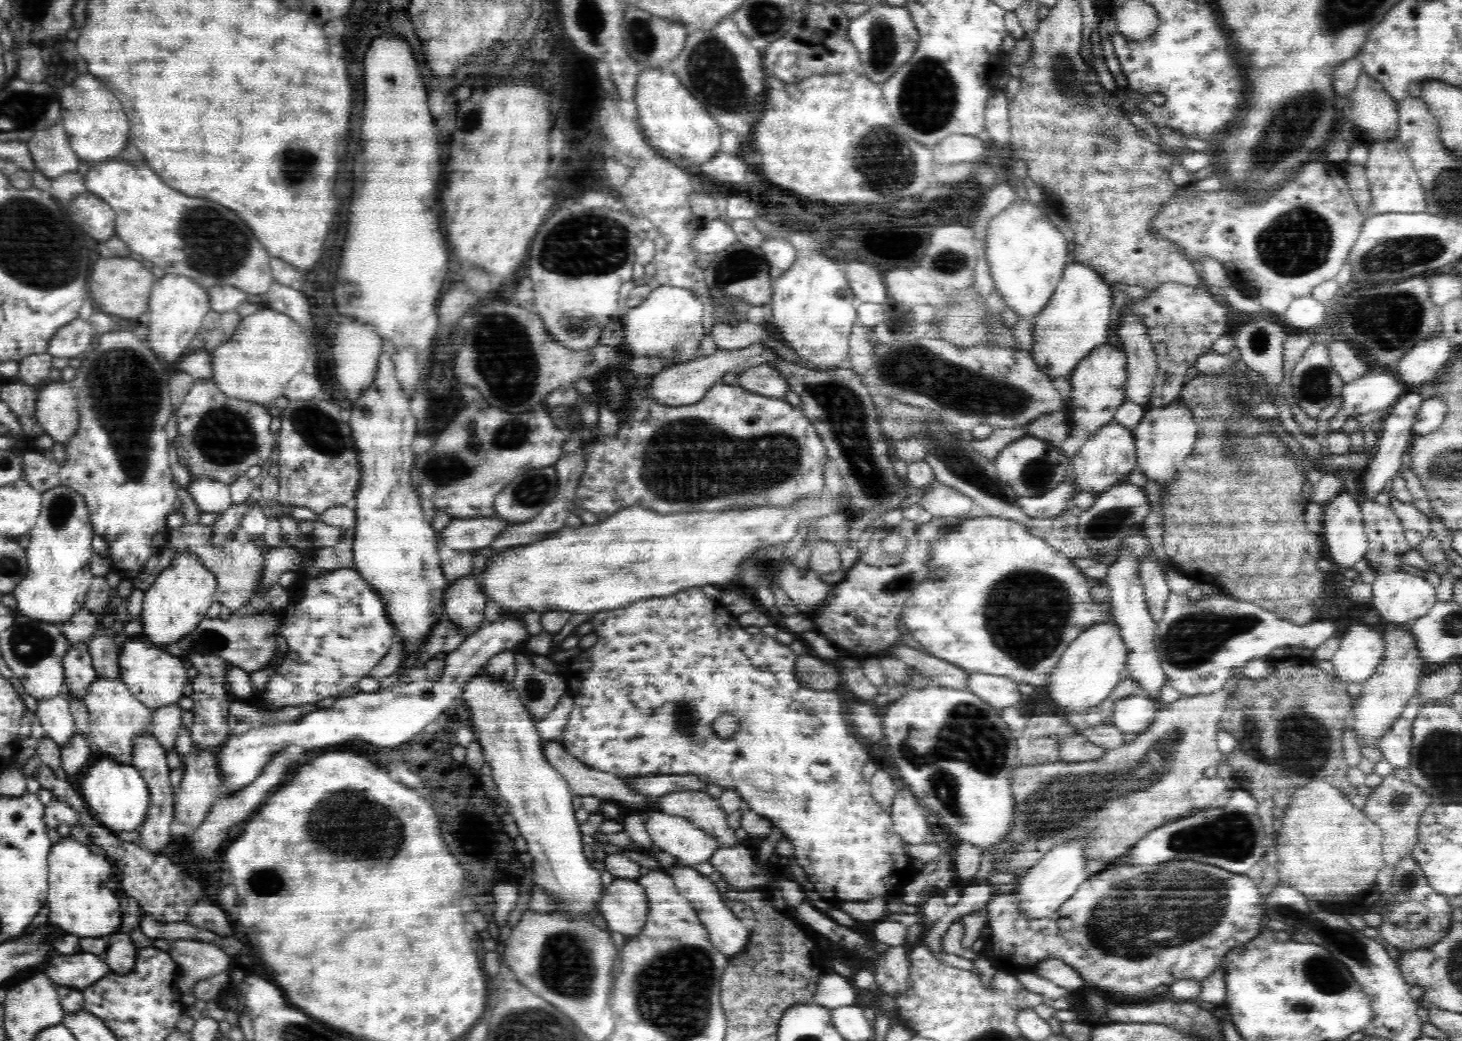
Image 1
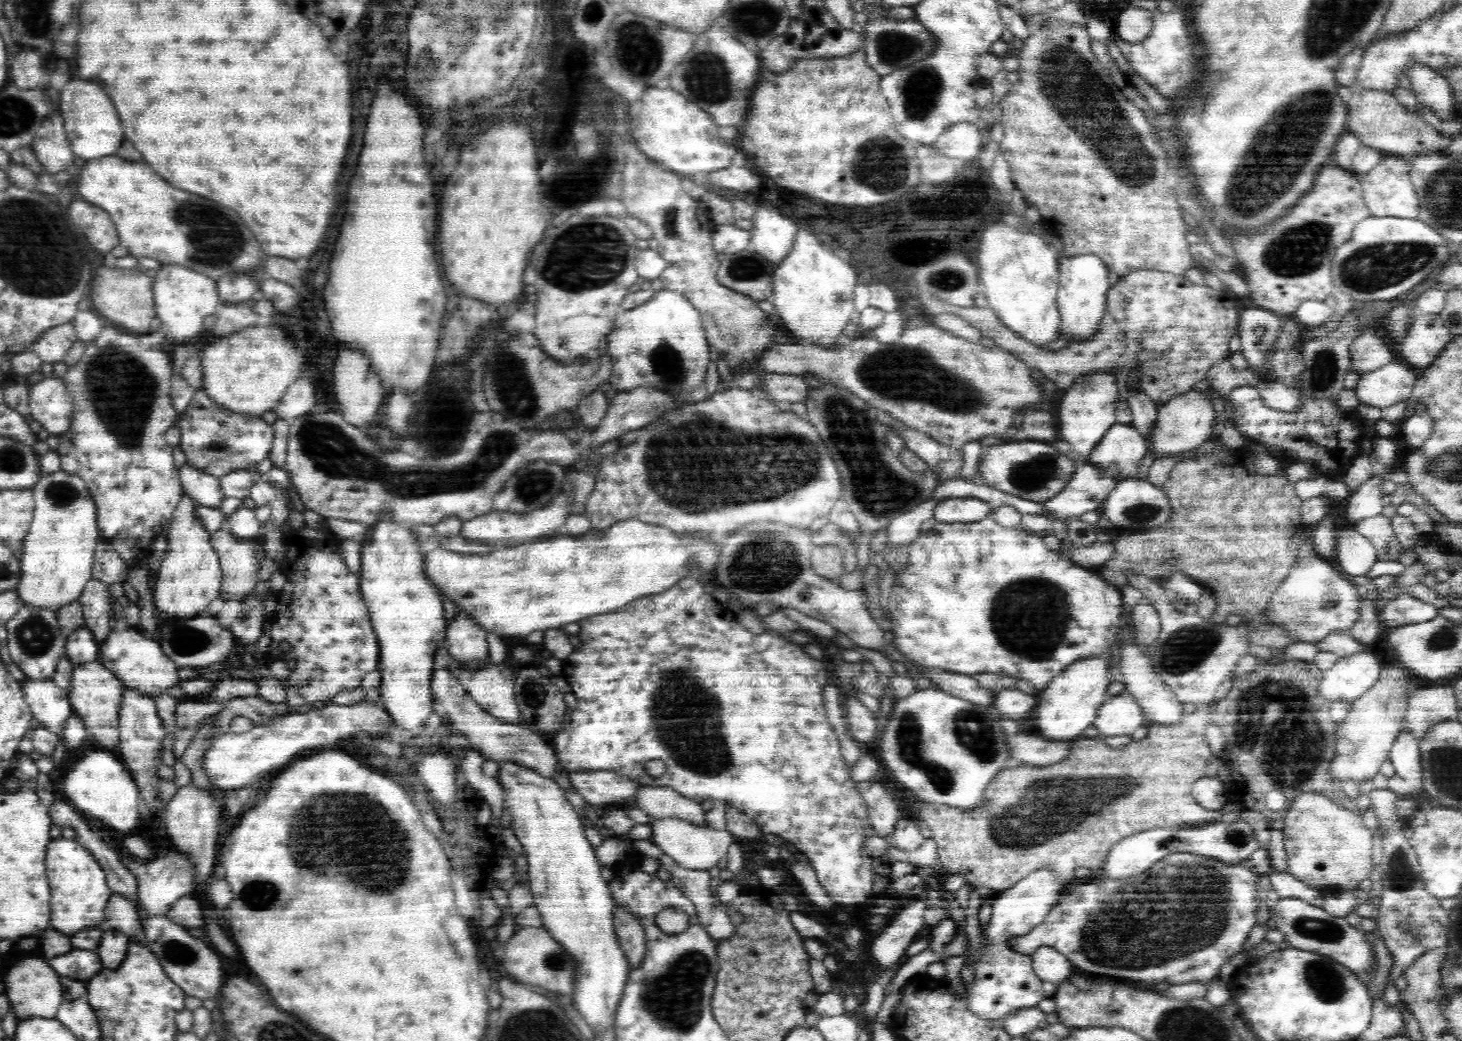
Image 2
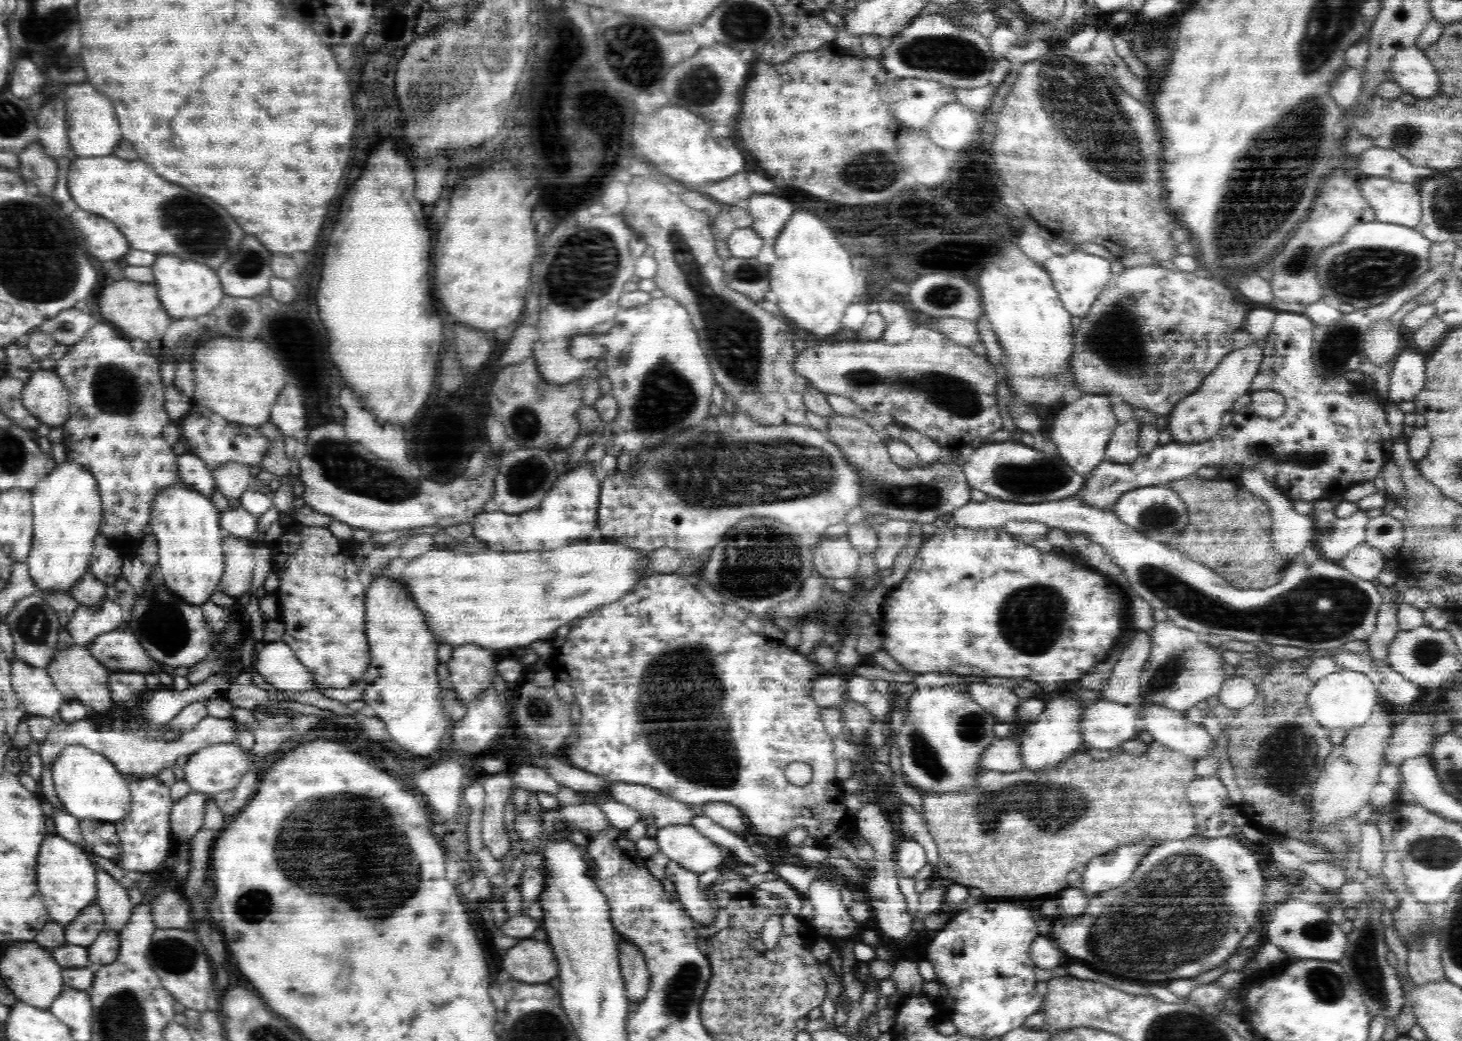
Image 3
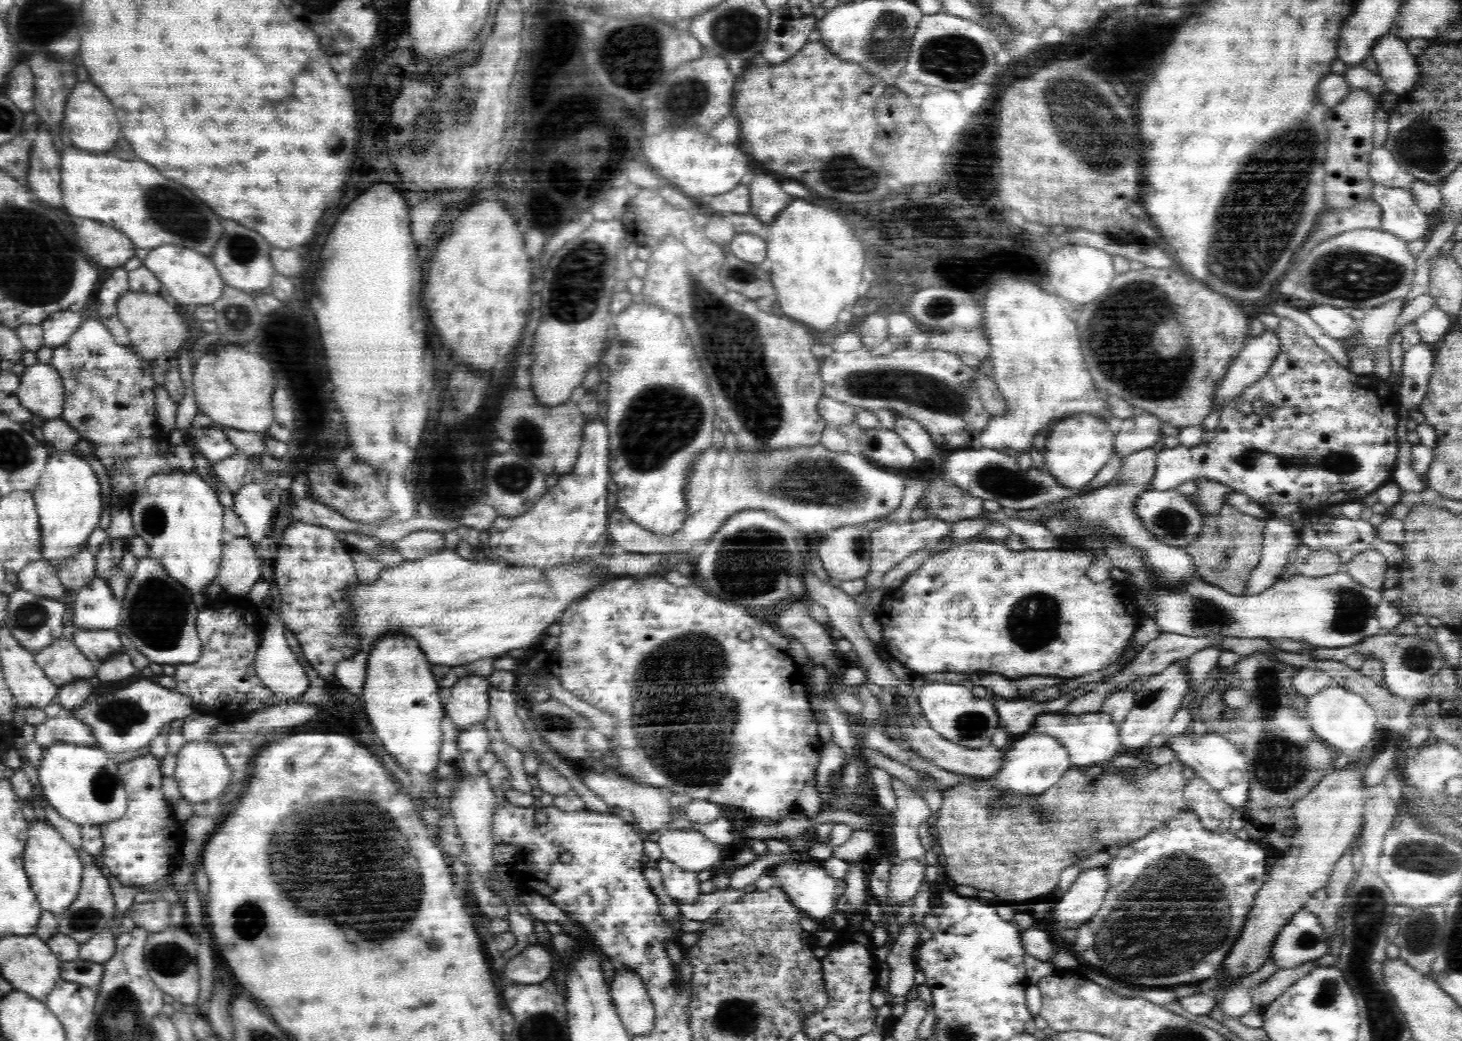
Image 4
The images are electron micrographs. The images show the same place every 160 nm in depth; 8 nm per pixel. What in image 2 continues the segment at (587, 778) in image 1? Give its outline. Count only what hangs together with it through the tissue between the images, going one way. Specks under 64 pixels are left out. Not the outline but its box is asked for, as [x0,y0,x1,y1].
[431,669,571,782]

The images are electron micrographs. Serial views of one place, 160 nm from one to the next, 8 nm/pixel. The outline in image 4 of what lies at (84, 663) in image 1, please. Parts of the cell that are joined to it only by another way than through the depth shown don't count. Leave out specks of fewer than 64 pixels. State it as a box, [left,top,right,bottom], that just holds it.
[72,578,122,629]

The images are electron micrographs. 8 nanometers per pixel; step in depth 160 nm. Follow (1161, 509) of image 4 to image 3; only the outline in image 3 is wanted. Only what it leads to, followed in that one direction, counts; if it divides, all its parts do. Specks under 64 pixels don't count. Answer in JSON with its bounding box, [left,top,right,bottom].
[1114,485,1188,544]

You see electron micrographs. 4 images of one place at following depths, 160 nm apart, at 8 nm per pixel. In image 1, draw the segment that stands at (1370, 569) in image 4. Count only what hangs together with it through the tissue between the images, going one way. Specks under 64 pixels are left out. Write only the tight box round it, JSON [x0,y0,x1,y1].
[1322,488,1368,570]

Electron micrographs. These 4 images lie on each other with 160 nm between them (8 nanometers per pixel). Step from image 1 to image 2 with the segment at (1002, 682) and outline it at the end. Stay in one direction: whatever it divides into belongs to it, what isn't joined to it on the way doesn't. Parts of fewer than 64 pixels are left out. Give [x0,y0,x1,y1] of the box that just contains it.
[994,685,1036,718]

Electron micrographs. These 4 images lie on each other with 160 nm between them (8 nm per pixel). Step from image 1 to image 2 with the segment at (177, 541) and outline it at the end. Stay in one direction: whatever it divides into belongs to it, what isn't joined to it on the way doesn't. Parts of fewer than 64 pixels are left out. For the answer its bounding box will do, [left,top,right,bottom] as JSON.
[210,529,259,602]

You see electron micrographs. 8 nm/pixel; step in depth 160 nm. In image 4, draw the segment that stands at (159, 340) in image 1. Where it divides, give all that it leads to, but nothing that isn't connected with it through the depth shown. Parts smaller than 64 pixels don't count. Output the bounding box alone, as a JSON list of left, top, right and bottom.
[143,244,225,305]

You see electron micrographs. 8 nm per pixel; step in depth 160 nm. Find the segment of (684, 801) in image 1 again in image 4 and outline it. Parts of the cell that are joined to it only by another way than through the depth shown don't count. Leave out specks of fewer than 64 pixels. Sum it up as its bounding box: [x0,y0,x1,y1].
[581,770,677,836]

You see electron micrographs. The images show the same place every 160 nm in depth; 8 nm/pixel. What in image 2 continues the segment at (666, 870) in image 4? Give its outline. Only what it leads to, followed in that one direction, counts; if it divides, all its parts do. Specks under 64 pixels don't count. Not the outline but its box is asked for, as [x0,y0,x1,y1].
[632,840,740,941]

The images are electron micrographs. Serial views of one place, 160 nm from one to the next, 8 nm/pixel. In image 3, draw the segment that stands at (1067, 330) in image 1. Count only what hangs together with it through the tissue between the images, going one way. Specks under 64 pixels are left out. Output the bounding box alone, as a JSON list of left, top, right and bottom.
[1042,250,1113,318]

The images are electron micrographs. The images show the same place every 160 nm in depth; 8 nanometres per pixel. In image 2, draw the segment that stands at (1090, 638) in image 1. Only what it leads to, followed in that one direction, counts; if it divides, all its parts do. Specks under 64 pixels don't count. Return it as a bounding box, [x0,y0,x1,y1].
[1035,656,1111,740]

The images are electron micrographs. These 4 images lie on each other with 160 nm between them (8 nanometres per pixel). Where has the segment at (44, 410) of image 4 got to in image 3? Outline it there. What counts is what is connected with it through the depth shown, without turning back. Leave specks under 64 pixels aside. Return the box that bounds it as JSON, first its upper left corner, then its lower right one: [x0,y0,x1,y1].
[22,370,70,427]

